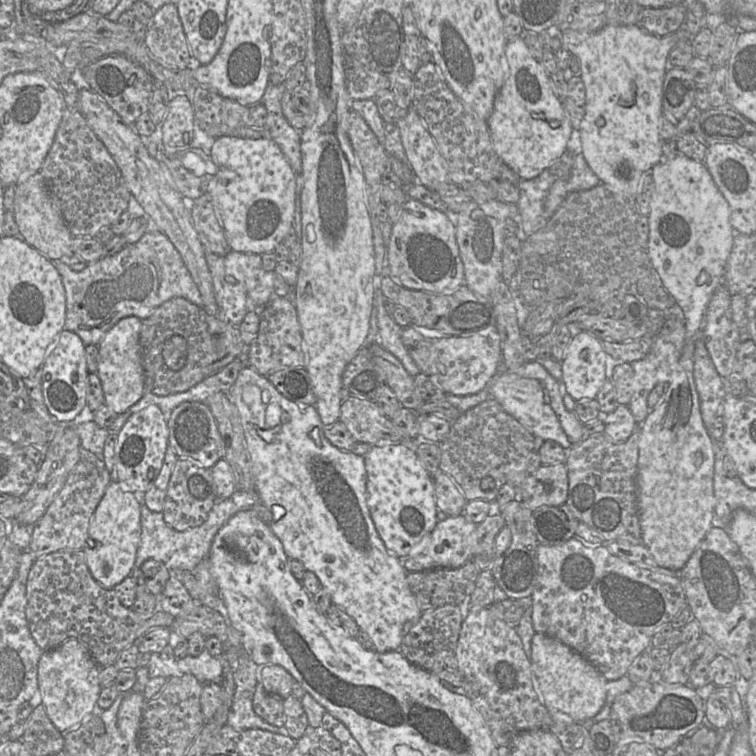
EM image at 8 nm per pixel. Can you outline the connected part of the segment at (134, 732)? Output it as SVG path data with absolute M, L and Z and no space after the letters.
M129 692L119 707L117 723L128 742L137 742L146 699L143 693Z

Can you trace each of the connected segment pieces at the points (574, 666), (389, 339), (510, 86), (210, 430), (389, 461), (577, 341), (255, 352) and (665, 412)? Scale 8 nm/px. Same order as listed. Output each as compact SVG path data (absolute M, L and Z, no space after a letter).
M535 632L531 643L531 672L552 721L580 723L594 717L606 701L607 680L582 655L561 641Z
M378 305L377 324L379 338L378 342L384 349L393 354L403 365L411 376L419 374L420 370L407 349L403 345L401 339L402 327L400 327L393 319L384 305Z
M521 37L508 38L505 56L509 76L497 93L487 119L498 157L521 179L530 180L561 158L572 132L562 99L554 92L550 75L534 59Z
M184 401L177 405L168 419L169 445L178 458L191 458L206 468L212 468L224 458L224 441L209 405L206 402Z
M372 445L363 457L371 519L386 549L404 561L416 544L428 539L438 522L434 480L415 451L402 445Z
M582 330L574 335L560 362L567 394L575 401L595 399L607 380L605 361L600 339Z
M273 296L259 309L258 334L247 348L249 366L263 376L283 367L304 368L302 331L294 302L287 297Z
M687 339L663 399L651 409L641 424L637 472L638 516L643 544L662 567L680 571L713 526L715 495L713 489L714 452L703 424L699 397L693 379L695 340Z

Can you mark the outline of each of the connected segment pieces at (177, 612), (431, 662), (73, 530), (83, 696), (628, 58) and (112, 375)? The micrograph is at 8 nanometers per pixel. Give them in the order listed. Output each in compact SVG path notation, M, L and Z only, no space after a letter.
M170 571L170 577L163 592L158 598L158 610L171 614L173 617L182 617L192 613L199 605L188 593L177 571Z
M445 605L433 610L427 610L421 613L419 619L410 625L400 645L400 653L413 665L433 674L438 673L444 669L445 659L449 656L455 655L455 648L459 637L462 624L461 610L456 605Z
M82 448L82 458L69 473L66 481L32 529L29 551L36 559L62 550L83 550L90 520L107 486L112 480L102 459Z
M75 638L43 652L38 663L37 697L50 721L61 733L76 728L89 715L97 712L97 700L102 689L99 683L100 669L88 647Z
M610 25L595 33L562 32L562 46L579 59L580 77L585 86L585 114L579 129L582 154L601 183L626 198L634 198L644 172L664 161L660 120L663 115L663 82L669 68L668 56L679 40L691 40L693 36L682 27L674 34L659 37L645 32L639 25Z
M128 316L118 321L97 345L99 361L97 375L99 376L105 403L115 413L120 414L136 403L145 392L144 371L140 346L141 319Z

